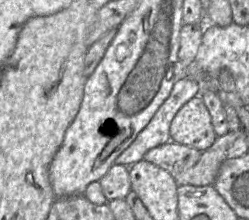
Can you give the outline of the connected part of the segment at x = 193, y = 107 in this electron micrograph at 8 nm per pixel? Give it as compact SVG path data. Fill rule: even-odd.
M201 97L187 101L174 116L170 125L170 140L203 152L212 147L217 136L210 113Z

